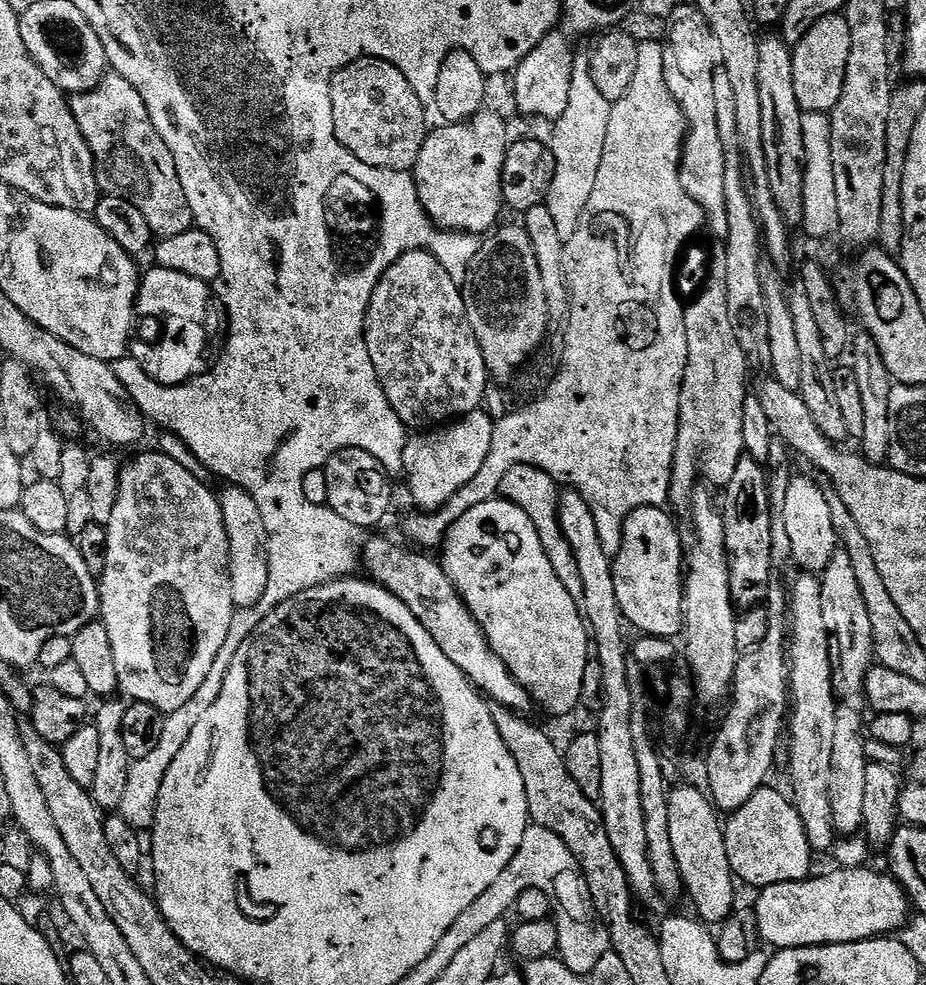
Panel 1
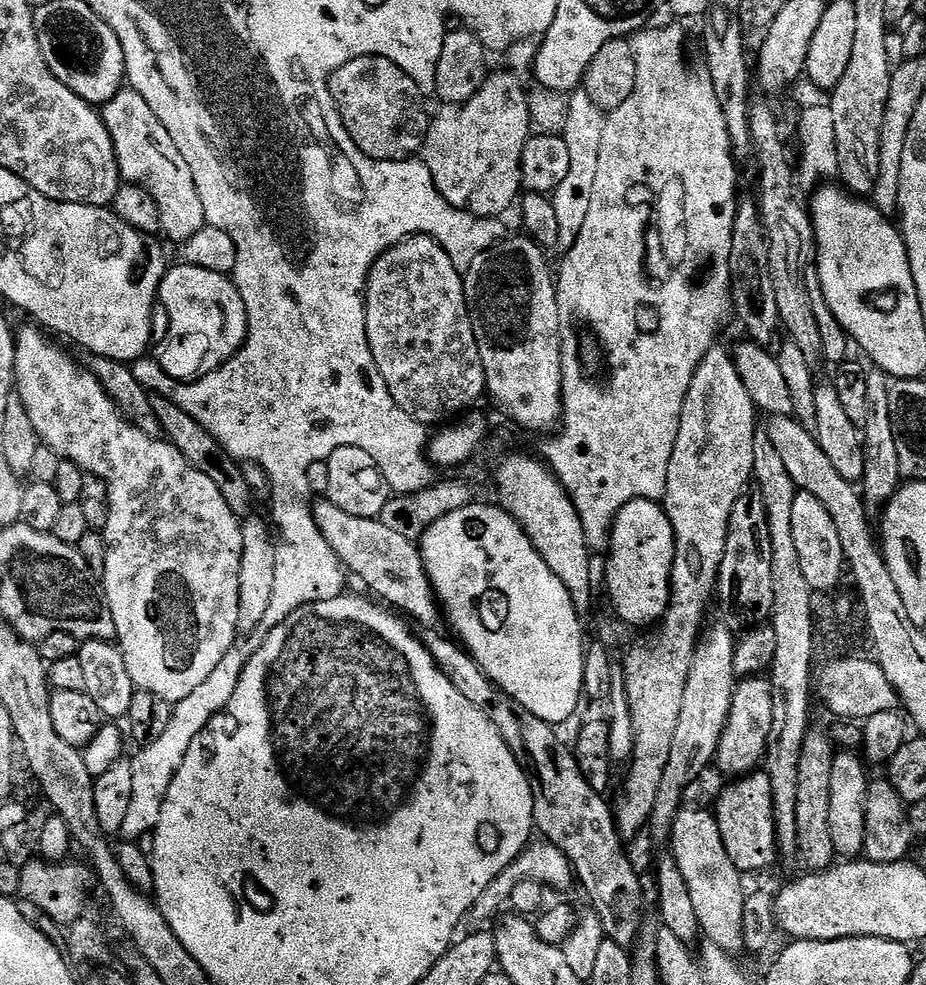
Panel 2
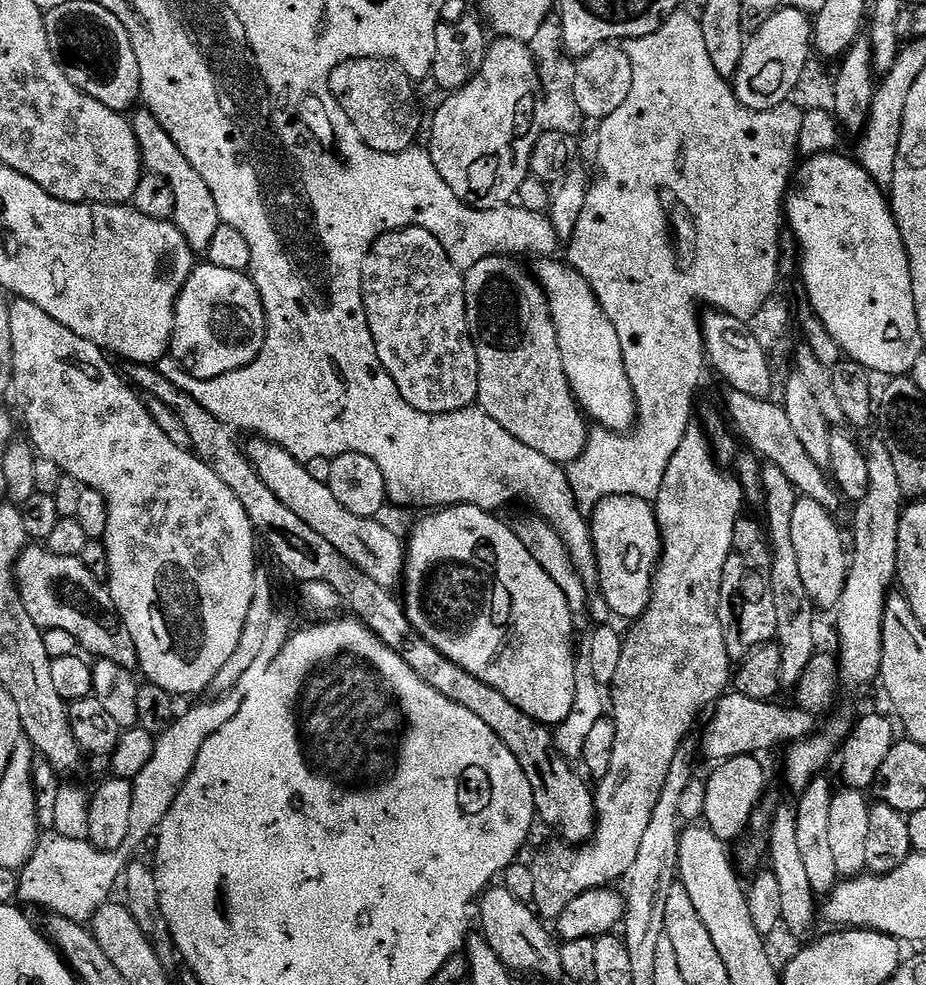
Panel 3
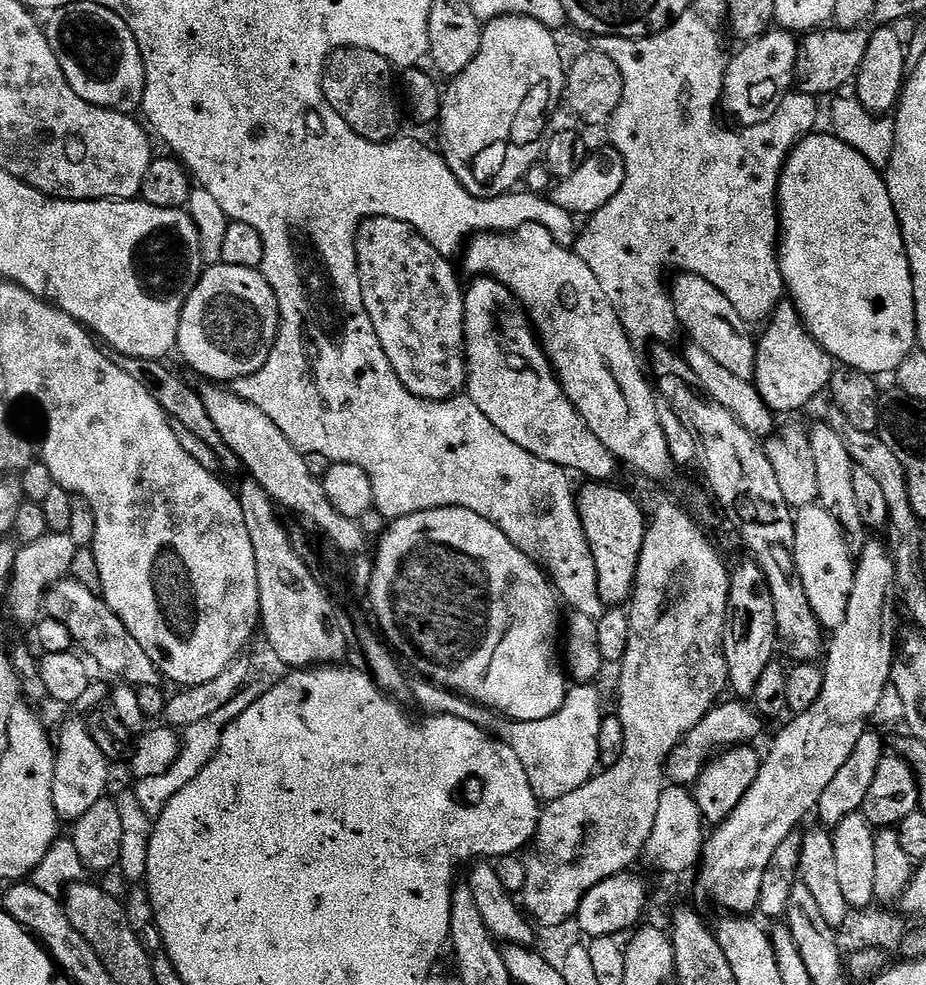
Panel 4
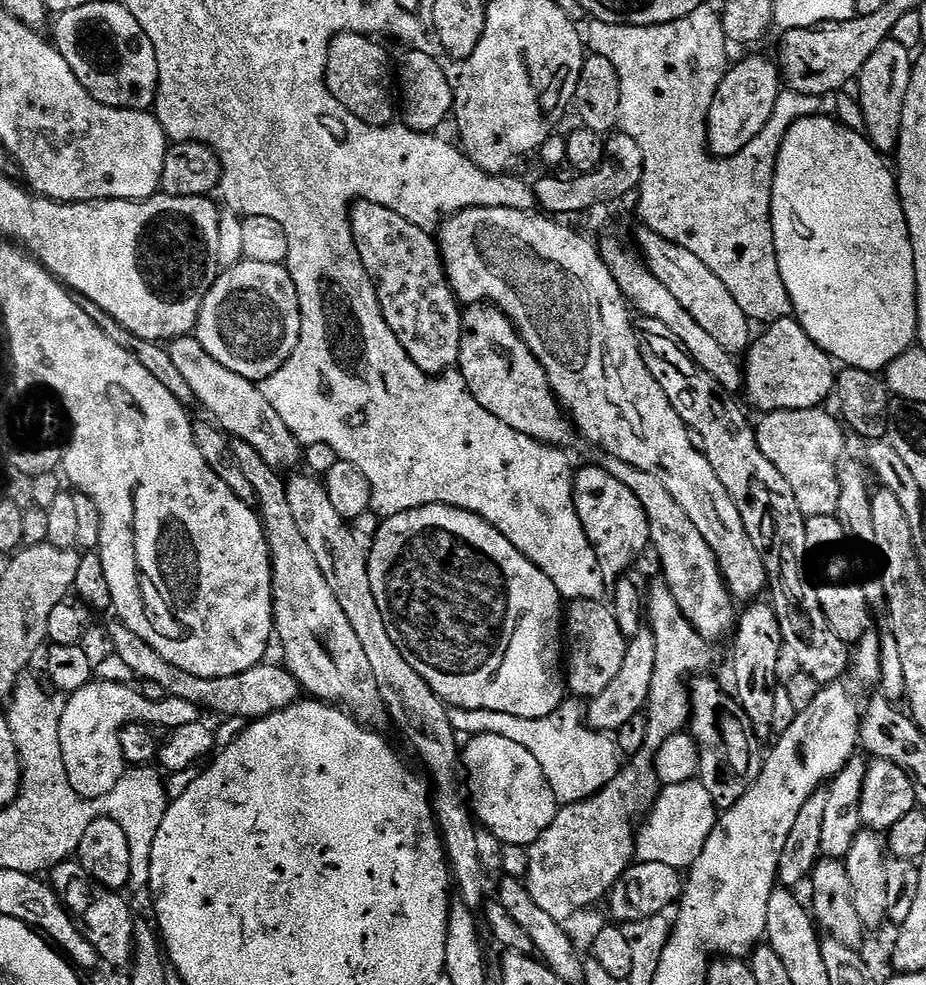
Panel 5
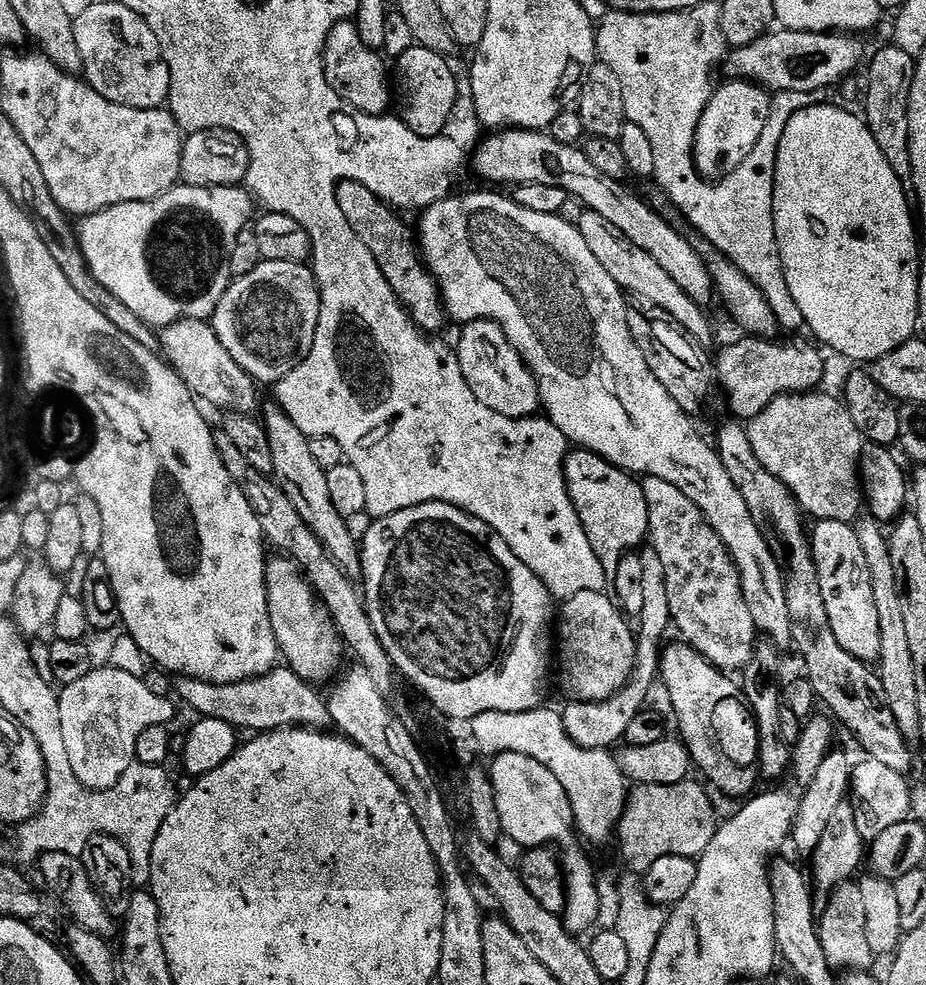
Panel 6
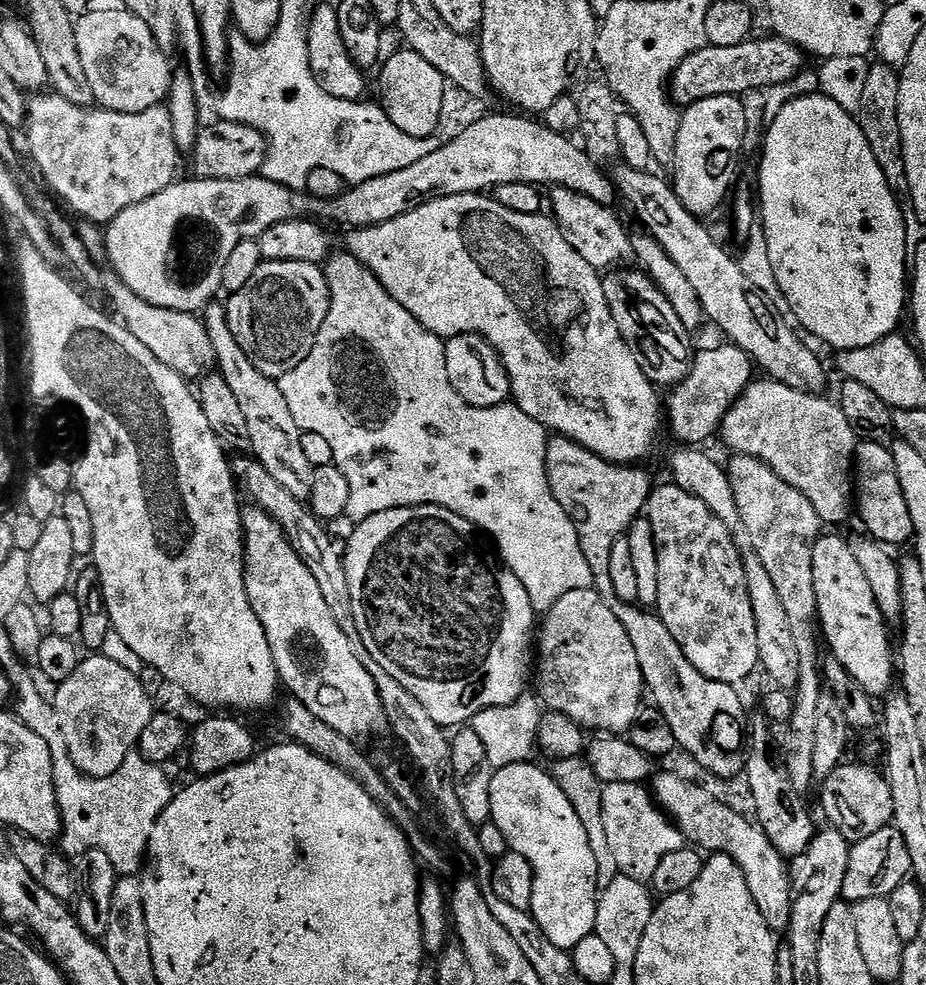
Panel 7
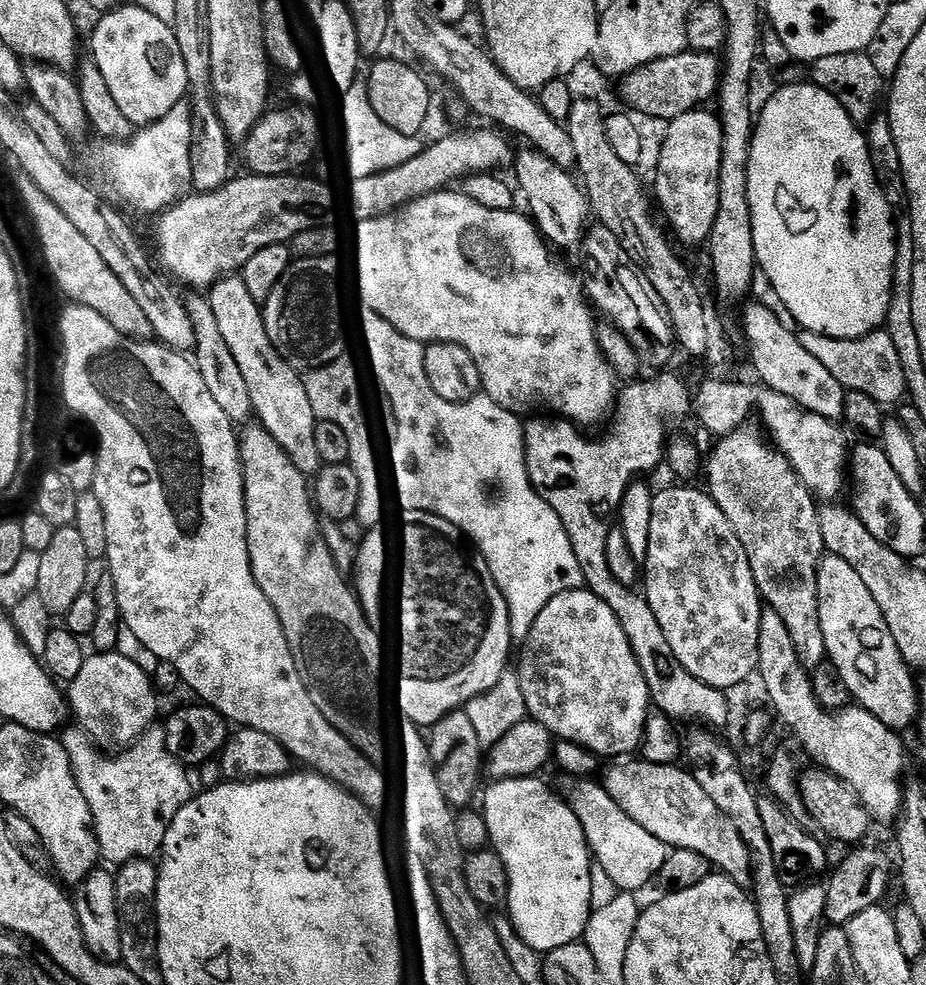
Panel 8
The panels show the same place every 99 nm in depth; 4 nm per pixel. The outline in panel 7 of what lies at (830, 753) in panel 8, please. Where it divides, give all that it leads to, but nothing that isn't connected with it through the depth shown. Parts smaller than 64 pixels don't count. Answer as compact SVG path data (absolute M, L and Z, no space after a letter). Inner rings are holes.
M681 447L681 452L676 452L672 456L672 476L673 483L676 483L682 490L694 494L710 507L711 512L723 522L736 544L740 546L743 558L744 569L746 570L747 593L750 594L751 609L754 612L755 626L758 637L758 652L761 669L767 671L772 684L779 689L791 691L795 689L798 678L798 660L794 650L793 634L790 629L790 622L787 621L786 610L783 609L782 602L779 601L778 592L774 587L774 582L770 579L770 574L762 565L762 560L758 558L757 552L748 543L748 535L742 525L741 515L738 514L737 503L734 502L734 494L730 488L727 471L722 464L718 464L710 458L704 450Z

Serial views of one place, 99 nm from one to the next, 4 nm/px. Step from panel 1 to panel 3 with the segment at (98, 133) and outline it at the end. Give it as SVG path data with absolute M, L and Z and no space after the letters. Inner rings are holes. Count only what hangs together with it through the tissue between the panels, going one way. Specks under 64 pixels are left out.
M147 110L139 111L131 113L130 123L140 147L143 167L151 175L163 181L172 192L173 214L171 221L175 224L176 229L184 235L193 253L207 253L210 238L214 238L214 234L221 226L220 215L214 206L214 198L210 194L206 182L202 182L202 178L194 170L194 166L190 166L190 162L184 157L180 147L170 138L170 134L166 134L166 130L160 125L158 118L154 118L154 114Z

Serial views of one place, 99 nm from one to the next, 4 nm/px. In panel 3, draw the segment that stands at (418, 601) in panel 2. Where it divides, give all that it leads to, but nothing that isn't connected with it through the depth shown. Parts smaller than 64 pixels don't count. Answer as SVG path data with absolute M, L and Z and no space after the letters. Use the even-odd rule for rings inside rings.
M252 438L249 441L249 444L246 444L248 460L254 466L258 478L262 478L262 482L266 482L266 486L270 486L270 490L278 498L278 502L282 502L282 506L294 510L294 514L298 514L298 518L302 518L302 522L306 522L306 526L310 526L310 530L322 534L322 538L326 538L326 542L330 542L330 546L334 546L334 550L346 554L346 558L350 558L350 562L354 562L354 566L358 566L358 570L362 570L362 574L374 578L374 582L378 582L378 586L392 590L395 589L395 584L397 587L401 583L406 559L406 548L401 540L394 538L394 534L390 534L390 530L378 526L376 519L367 520L358 514L350 514L350 510L346 510L346 506L342 506L342 502L338 502L338 498L334 498L334 494L330 494L328 485L317 482L315 478L310 478L307 467L301 461L294 459L284 448L280 448L276 444L269 444L267 440L259 438Z

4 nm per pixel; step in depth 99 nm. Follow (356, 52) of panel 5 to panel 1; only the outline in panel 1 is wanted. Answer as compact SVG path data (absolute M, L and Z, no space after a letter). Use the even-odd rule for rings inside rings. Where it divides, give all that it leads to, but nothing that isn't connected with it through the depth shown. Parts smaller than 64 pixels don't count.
M363 56L350 62L332 75L330 102L334 114L334 134L338 142L342 142L342 146L346 146L350 154L354 154L354 158L366 162L366 166L382 170L407 172L415 169L420 147L430 131L430 123L424 117L426 106L414 94L413 87L406 80L406 74L402 74L398 67L383 61L380 56Z

